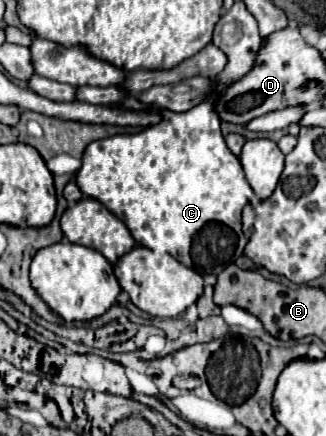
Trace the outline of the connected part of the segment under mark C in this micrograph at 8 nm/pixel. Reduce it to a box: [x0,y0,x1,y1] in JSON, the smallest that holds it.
[77,94,253,274]

